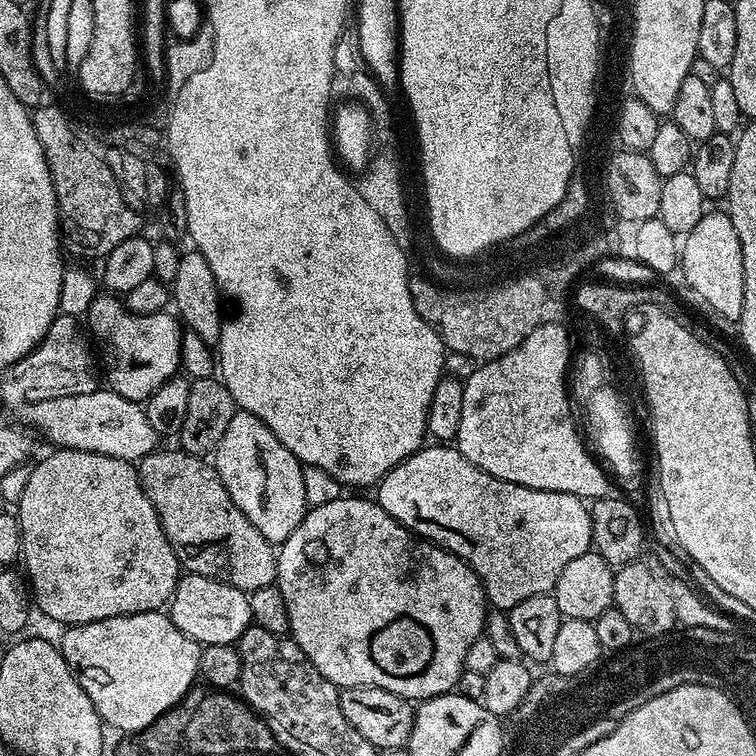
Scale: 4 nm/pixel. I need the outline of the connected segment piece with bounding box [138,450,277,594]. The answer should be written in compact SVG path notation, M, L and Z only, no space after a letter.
M183 450L175 451L151 452L139 460L138 471L142 490L158 514L162 530L180 559L181 569L226 582L249 594L273 587L277 549L262 538L250 518L234 506L234 498L230 498L215 467L207 459Z

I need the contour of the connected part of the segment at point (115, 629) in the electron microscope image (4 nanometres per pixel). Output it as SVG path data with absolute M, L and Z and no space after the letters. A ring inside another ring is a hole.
M163 611L102 618L65 627L63 632L64 637L58 640L58 647L78 686L86 690L86 698L94 702L94 710L98 710L105 725L109 729L117 728L123 734L140 732L150 726L162 713L193 691L195 684L192 683L200 676L202 645L194 638L182 634L182 630L174 626L171 615Z

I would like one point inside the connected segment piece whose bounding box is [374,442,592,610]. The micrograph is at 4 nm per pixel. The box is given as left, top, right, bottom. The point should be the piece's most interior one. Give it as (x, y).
(517, 539)

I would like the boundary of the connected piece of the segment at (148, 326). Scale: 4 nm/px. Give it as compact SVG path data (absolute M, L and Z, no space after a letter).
M100 294L89 306L86 320L87 331L93 337L97 336L94 344L102 357L103 367L108 367L107 387L122 394L122 398L137 402L148 400L150 394L154 394L154 390L162 386L162 382L181 371L182 324L171 311L134 314L119 295Z

